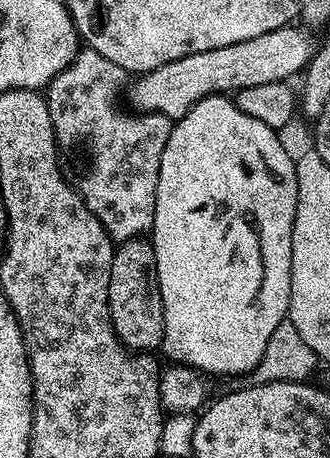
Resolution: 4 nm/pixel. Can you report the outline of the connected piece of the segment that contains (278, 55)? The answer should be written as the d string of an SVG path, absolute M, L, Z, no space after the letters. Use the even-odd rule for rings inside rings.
M295 24L286 25L282 29L266 31L266 35L257 35L257 37L254 39L246 39L242 43L230 43L230 47L214 47L214 51L198 51L197 53L191 53L182 59L174 59L174 63L166 63L154 71L150 71L149 73L141 73L135 78L135 80L131 82L130 85L130 97L132 93L131 108L141 113L164 113L168 117L179 119L186 115L186 111L190 111L194 107L194 103L198 103L207 97L214 97L217 95L235 95L246 87L258 87L261 85L261 83L278 83L279 81L291 82L293 80L292 76L294 76L295 73L300 75L305 72L305 69L308 66L308 62L311 60L314 52L314 41L312 43L312 37L310 34L308 34L311 32L309 32L309 30L304 27L299 27L300 29L296 28L297 26Z

